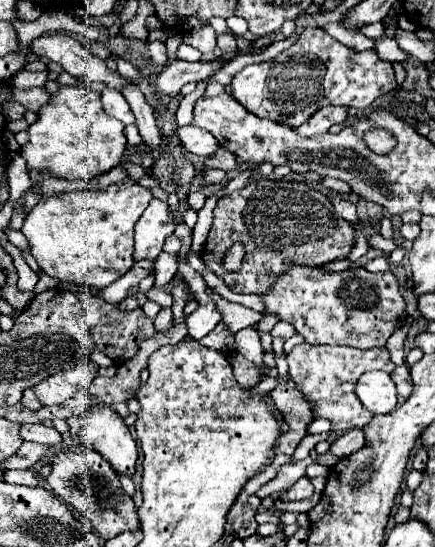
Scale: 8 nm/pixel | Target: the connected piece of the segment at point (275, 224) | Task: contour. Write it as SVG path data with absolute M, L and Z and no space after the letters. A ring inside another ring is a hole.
M274 182L262 184L262 190L274 188L272 200L276 202L266 210L266 204L260 200L248 204L246 200L236 200L236 196L224 196L214 208L214 222L208 234L202 258L232 292L242 294L264 294L268 292L274 278L284 272L290 264L328 264L348 256L350 246L354 244L354 228L344 218L338 218L332 202L320 190L304 182ZM232 244L244 244L246 254L242 260L242 270L228 272L224 270L224 256Z

